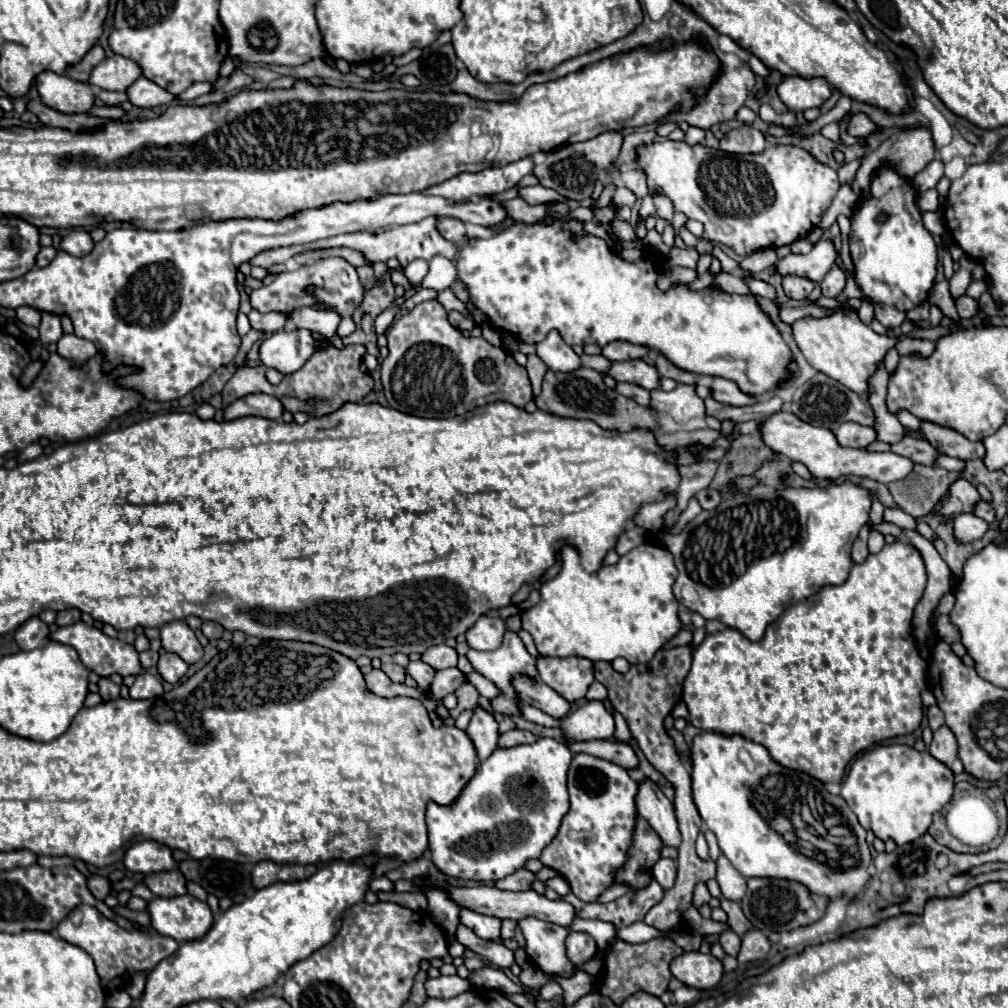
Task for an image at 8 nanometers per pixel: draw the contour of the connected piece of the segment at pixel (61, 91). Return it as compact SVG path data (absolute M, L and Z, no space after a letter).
M44 71L36 77L36 89L42 103L60 113L88 113L94 107L92 87L72 81L68 75Z

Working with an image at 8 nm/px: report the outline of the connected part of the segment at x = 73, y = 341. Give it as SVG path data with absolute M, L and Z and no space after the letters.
M64 335L58 341L58 353L70 361L76 361L76 365L84 363L88 357L96 353L96 345L88 339L76 337L76 335Z

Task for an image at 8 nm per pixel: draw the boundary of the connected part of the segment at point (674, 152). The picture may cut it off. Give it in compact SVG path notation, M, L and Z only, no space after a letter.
M664 139L664 141L656 141L656 143L644 143L636 149L638 153L638 159L636 163L640 165L640 169L644 171L646 175L646 181L648 181L648 189L650 193L662 193L664 197L668 197L674 205L674 211L680 211L684 213L688 219L696 219L704 225L704 233L702 233L702 239L710 241L712 245L726 245L730 249L734 249L738 255L752 255L754 251L758 249L776 249L776 247L782 247L782 245L790 245L798 239L804 239L822 219L824 211L830 207L836 191L840 189L840 183L838 183L838 173L820 163L818 159L814 159L810 153L806 153L804 149L800 147L792 147L792 145L768 145L766 151L758 153L758 155L734 155L734 153L726 153L722 149L714 149L714 147L708 147L708 145L688 145L686 141L670 141L670 139Z

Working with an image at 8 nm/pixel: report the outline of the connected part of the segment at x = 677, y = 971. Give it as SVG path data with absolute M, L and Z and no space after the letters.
M684 951L670 963L672 975L688 987L710 989L722 979L722 963L714 955L700 951Z

